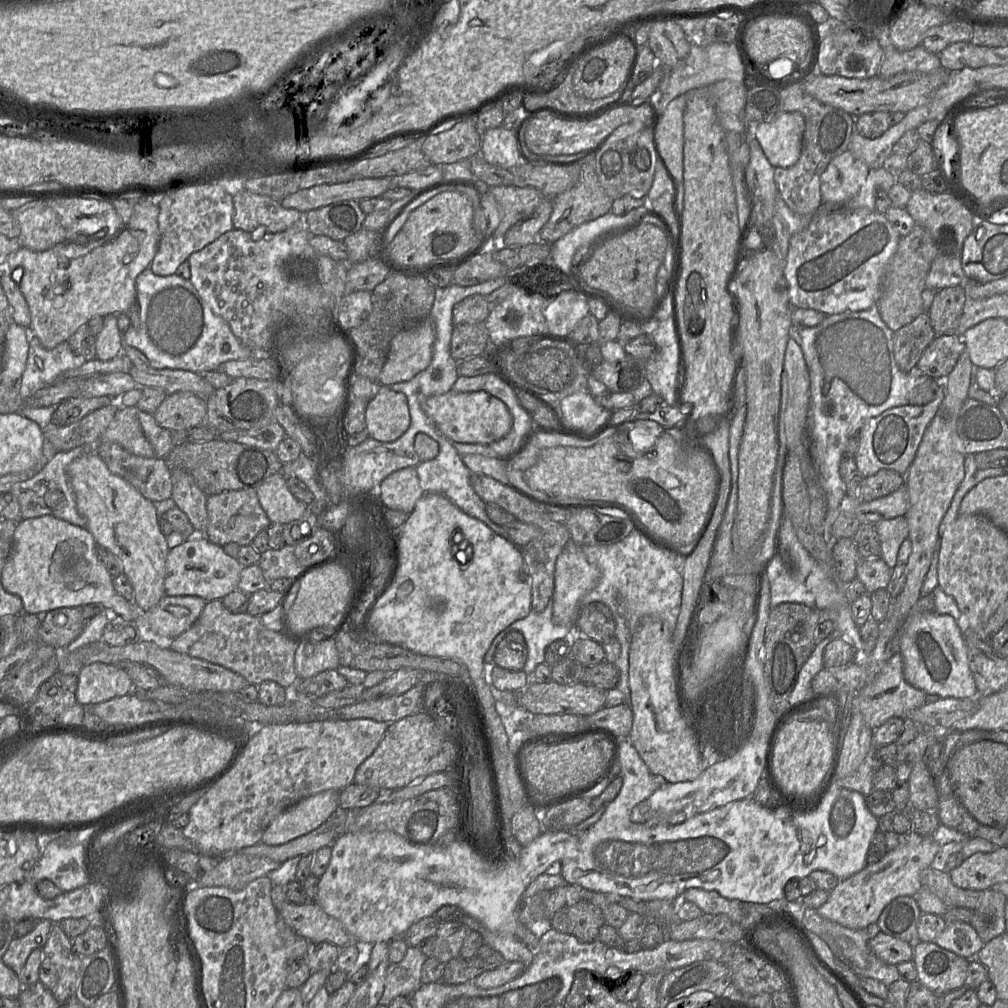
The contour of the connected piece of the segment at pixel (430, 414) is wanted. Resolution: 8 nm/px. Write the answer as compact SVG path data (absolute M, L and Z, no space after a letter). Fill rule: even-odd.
M451 390L431 396L422 403L422 410L443 436L461 443L492 443L502 439L512 426L506 404L485 391L459 393Z

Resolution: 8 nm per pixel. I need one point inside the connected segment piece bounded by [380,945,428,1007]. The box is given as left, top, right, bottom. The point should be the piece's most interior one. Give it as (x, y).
(404, 978)

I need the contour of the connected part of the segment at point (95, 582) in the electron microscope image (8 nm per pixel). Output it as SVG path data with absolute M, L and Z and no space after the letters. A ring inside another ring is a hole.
M52 515L23 519L17 524L11 553L1 573L2 586L21 598L24 613L100 604L135 622L145 612L117 593L113 579L98 557L93 535L86 528Z

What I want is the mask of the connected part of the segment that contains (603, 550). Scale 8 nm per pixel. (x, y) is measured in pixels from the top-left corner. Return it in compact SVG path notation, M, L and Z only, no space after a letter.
M633 530L625 539L612 545L584 545L580 549L587 561L600 571L598 584L581 599L580 609L591 602L601 602L611 610L615 620L615 638L621 648L620 656L614 663L619 671L616 688L625 695L625 704L631 706L629 650L633 634L644 616L655 616L673 635L681 610L683 574L680 566L683 559L653 546L638 530Z

